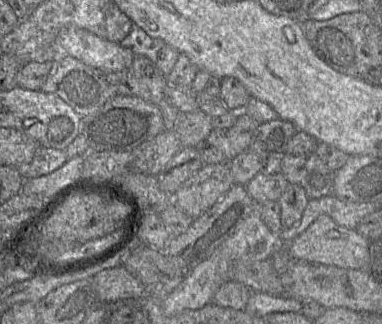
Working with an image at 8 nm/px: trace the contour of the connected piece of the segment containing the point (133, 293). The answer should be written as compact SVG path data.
M123 265L102 270L92 280L100 302L111 303L148 295L144 284Z

